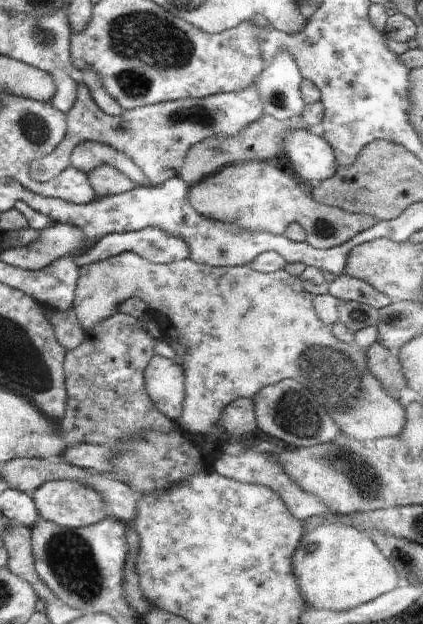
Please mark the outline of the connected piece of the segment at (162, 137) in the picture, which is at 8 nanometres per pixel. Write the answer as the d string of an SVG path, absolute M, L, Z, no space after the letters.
M258 76L248 89L240 93L218 93L204 99L178 99L158 103L158 105L143 106L123 110L122 115L113 117L103 113L92 101L88 89L78 82L78 91L74 106L67 115L66 139L48 156L40 157L30 167L31 178L36 182L52 181L54 177L64 172L71 163L71 154L84 141L102 143L130 158L152 186L164 184L178 176L187 160L188 152L195 144L207 139L230 139L240 135L248 125L262 117L262 105L258 97Z

